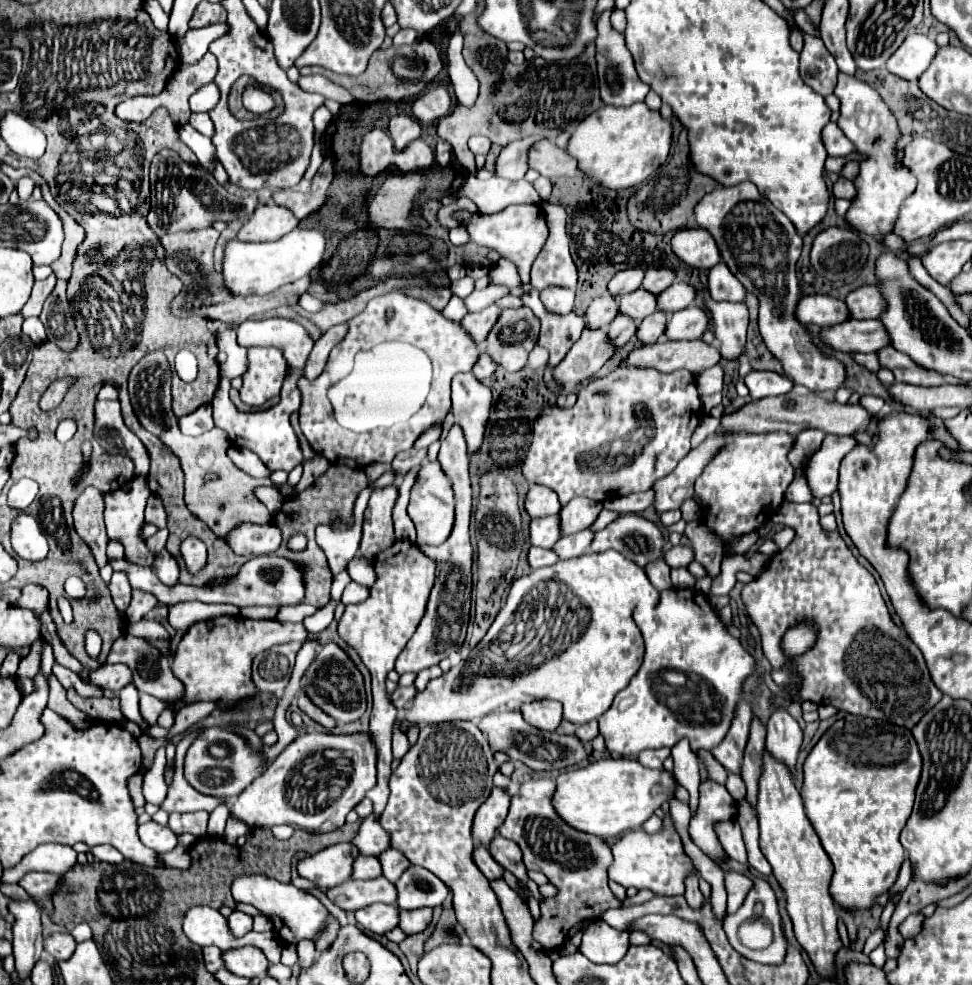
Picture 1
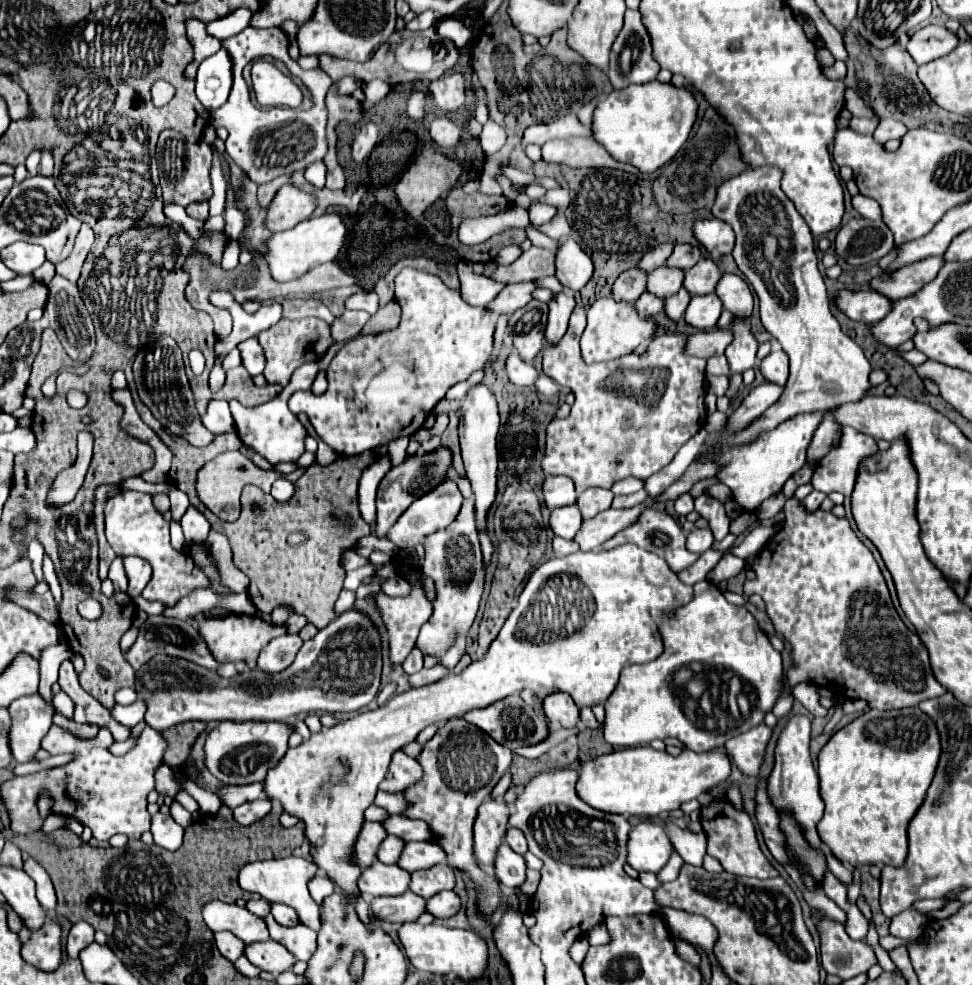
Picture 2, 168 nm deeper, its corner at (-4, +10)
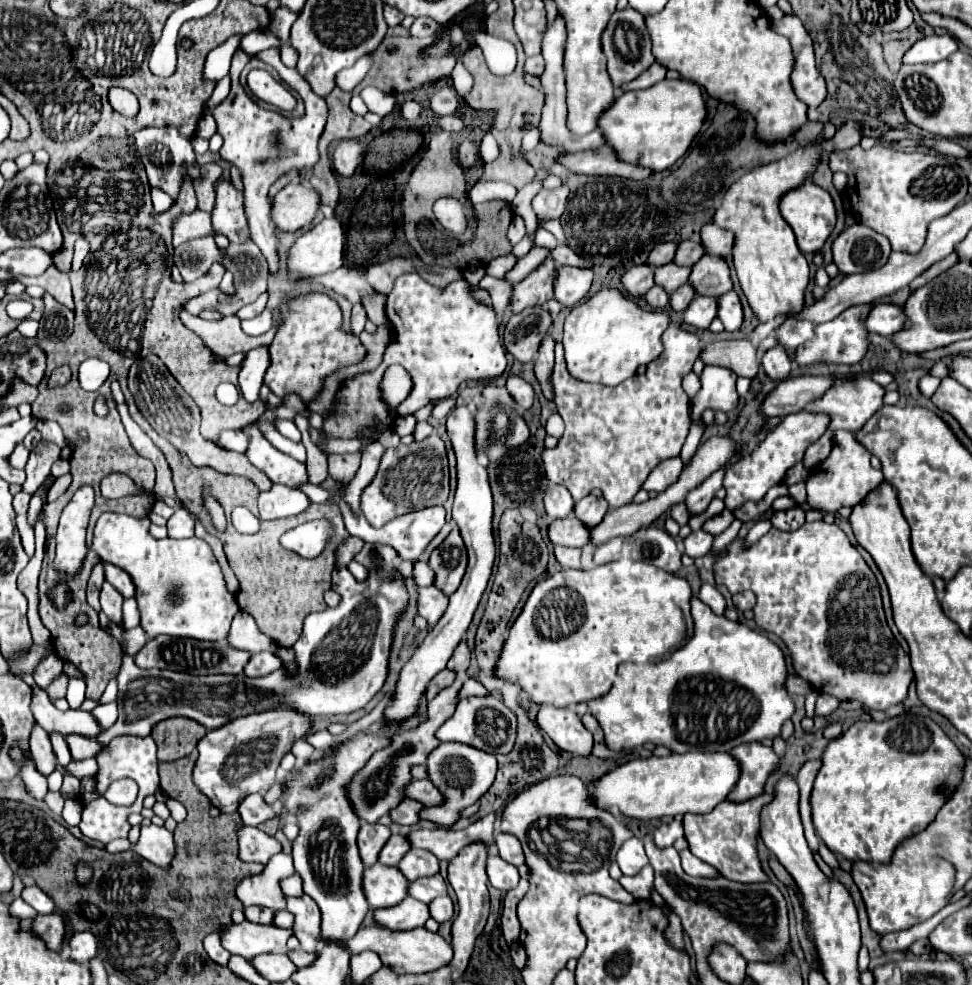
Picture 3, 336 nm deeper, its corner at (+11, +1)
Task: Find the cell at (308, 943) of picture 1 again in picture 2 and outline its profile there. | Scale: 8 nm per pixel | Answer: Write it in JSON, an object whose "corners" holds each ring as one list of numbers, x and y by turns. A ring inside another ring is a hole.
{"corners":[[322,871,316,873,316,877,308,883,308,887,310,887,310,895,318,903,318,907,320,907,320,901,324,901,324,897,328,897,328,895,332,895,336,891,332,881,328,881,328,877,324,877]]}

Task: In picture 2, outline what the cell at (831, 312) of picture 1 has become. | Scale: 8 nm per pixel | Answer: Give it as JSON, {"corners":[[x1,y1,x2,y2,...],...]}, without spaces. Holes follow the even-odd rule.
{"corners":[[848,289,836,291,834,303,846,317,862,323,876,323,884,319,892,307,892,301,876,291,848,291]]}

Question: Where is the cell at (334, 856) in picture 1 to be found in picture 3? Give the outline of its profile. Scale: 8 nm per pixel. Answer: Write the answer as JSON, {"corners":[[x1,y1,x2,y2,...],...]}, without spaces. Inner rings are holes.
{"corners":[[363,824,361,826,357,842,359,842,359,852,361,852,365,866,373,866,377,862,379,852,389,840,389,836,391,836,389,826,383,826,383,824,373,824,373,826]]}

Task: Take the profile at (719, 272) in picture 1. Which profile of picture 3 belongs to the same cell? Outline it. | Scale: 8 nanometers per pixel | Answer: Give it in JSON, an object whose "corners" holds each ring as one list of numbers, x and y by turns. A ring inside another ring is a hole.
{"corners":[[727,292,719,296,719,320,727,332,735,332,743,324,743,306,737,292]]}

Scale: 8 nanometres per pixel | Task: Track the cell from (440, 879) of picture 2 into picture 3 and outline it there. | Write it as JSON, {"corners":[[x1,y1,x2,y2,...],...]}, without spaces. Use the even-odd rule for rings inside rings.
{"corners":[[441,874,435,876,427,876,427,878,419,878,415,882,409,884,409,896,429,904,433,902,437,896,445,896,447,894,447,884,441,878]]}

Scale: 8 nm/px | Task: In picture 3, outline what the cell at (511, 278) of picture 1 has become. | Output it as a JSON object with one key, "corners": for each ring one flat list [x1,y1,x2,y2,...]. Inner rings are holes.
{"corners":[[549,220,549,222,545,222,545,224,543,224,543,228,547,228,549,232,553,232,553,234,555,234,555,238,557,238,559,246,567,246,565,232,563,232,563,226,561,226,561,222,559,222,559,220]]}

